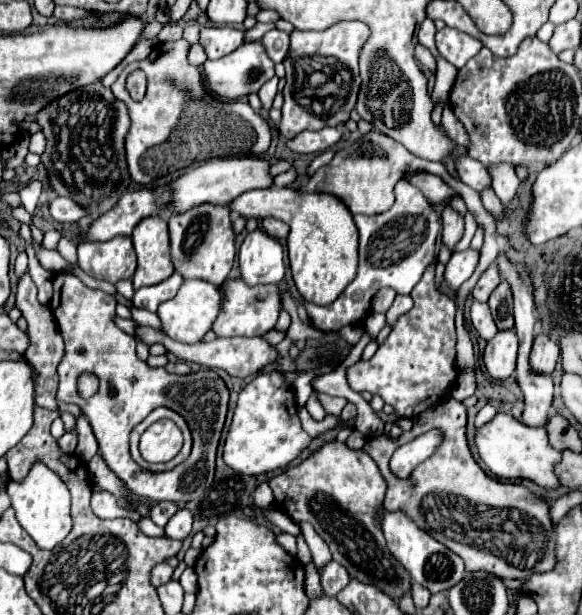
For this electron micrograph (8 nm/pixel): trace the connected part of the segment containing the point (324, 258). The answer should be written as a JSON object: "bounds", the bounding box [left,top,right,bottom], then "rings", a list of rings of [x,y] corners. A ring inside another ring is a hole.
{"bounds":[230,188,358,304],"rings":[[[264,188],[238,196],[230,210],[244,216],[272,216],[290,226],[288,254],[292,278],[302,300],[332,304],[354,280],[358,270],[358,230],[350,210],[332,194],[302,194],[290,188]]]}

